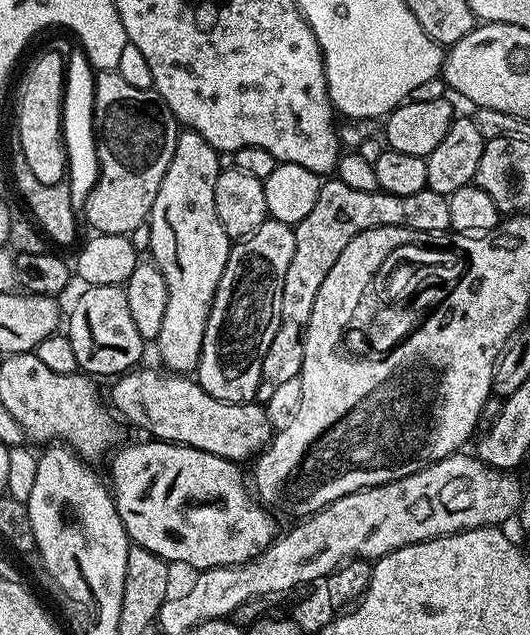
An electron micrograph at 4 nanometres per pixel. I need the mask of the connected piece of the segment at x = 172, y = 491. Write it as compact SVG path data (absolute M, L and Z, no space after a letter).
M149 442L119 446L108 459L108 483L112 488L114 504L133 546L148 549L165 559L167 564L183 563L200 572L213 567L234 567L238 563L247 563L274 542L275 516L252 494L247 480L246 483L242 480L242 471L238 468L241 466L235 460L216 457L195 447L187 447L184 443Z

